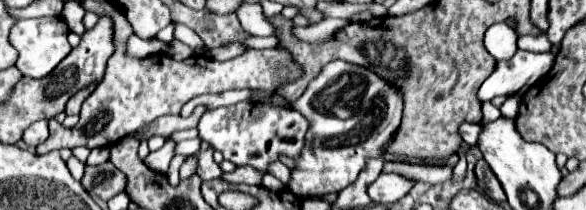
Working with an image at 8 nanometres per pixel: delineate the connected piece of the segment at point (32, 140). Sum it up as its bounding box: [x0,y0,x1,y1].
[22,120,48,146]

